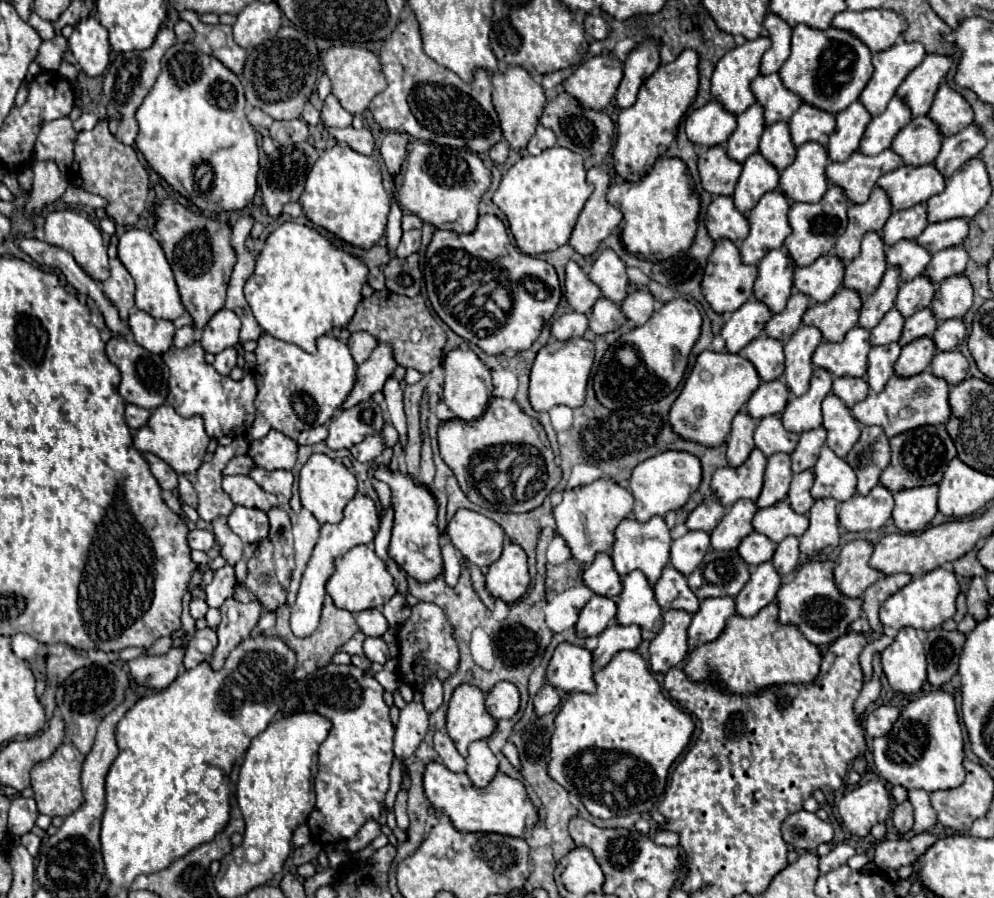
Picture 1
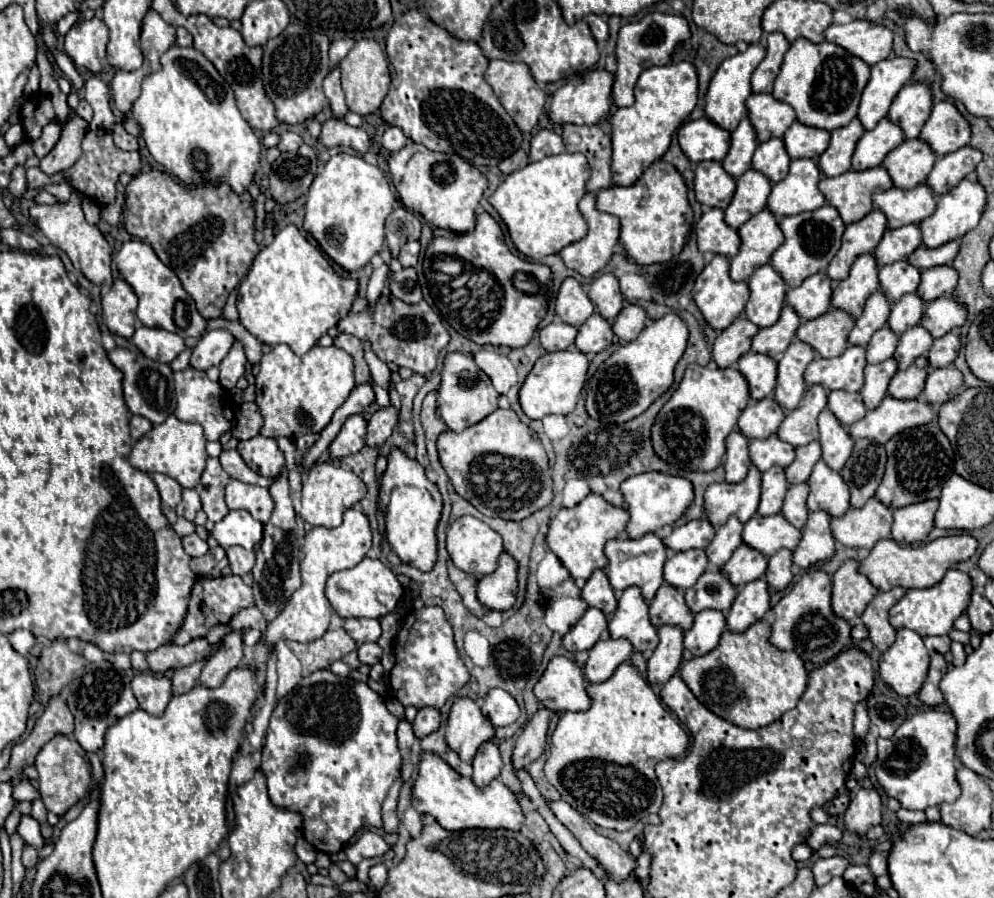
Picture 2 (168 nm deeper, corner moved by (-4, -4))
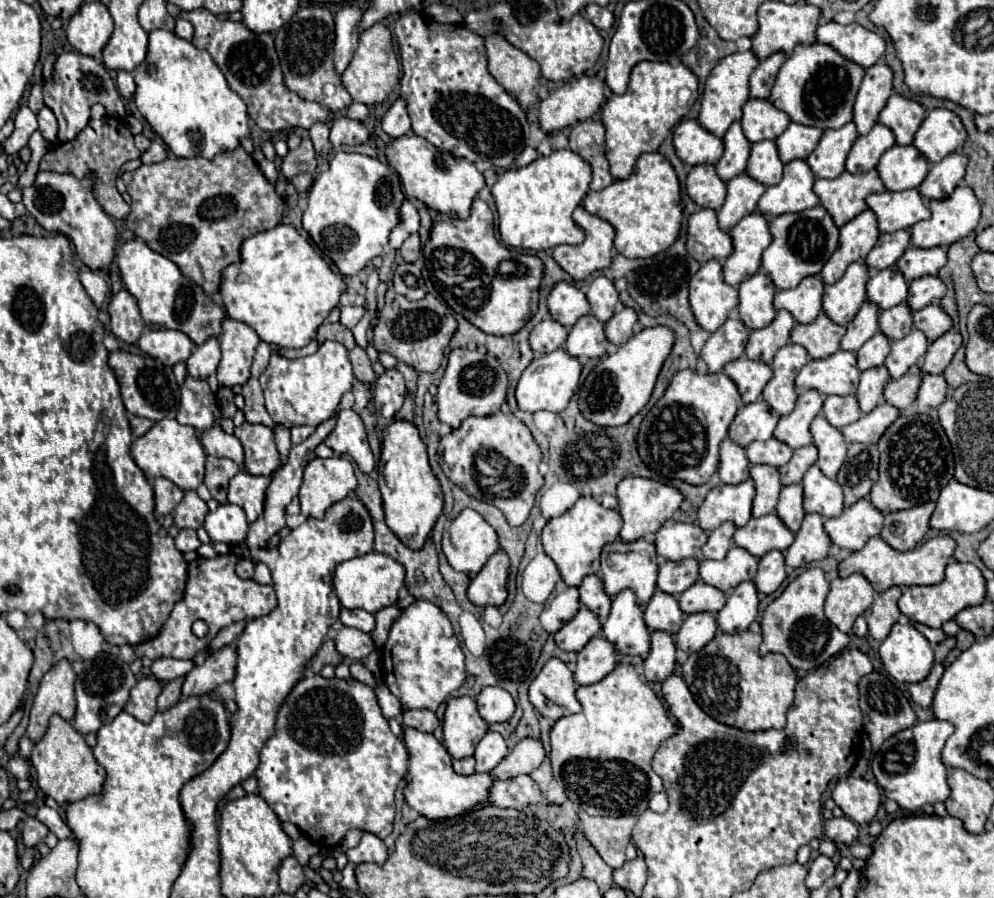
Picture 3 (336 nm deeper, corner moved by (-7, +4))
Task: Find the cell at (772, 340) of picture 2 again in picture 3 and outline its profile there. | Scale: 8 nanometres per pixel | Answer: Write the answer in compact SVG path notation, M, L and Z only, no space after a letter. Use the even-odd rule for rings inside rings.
M779 310L775 320L769 326L751 330L751 336L749 336L749 342L745 348L747 358L769 364L773 360L773 356L777 354L777 350L789 342L793 324L795 324L793 314L787 310Z

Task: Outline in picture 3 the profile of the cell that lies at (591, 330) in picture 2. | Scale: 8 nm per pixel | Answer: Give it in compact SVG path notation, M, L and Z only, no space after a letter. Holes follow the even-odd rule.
M587 314L577 320L577 324L569 330L567 338L567 352L571 356L587 356L587 358L597 358L607 352L607 336L605 336L605 324L599 322L593 314Z

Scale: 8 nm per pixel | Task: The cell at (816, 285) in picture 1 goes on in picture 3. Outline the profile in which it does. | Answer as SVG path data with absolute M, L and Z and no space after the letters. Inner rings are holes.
M807 276L801 280L797 288L779 290L775 294L775 308L777 310L787 308L801 324L813 322L823 310L823 304L821 304L823 288L825 284L819 276Z

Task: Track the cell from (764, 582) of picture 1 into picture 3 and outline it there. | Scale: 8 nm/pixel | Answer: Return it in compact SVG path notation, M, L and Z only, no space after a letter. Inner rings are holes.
M747 580L735 588L727 604L717 612L717 624L723 632L743 632L759 614L759 596L755 582Z

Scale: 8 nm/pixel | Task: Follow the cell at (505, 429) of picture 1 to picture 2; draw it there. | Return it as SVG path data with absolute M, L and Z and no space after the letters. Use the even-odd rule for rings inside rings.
M510 408L494 410L464 432L442 432L438 454L454 490L484 516L518 522L552 502L548 456L538 436Z

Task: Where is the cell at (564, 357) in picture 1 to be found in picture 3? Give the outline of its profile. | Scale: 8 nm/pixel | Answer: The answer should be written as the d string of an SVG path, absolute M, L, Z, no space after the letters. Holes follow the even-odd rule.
M559 348L555 352L547 352L537 356L523 372L517 384L517 404L521 410L527 412L537 412L537 410L549 410L549 412L561 412L571 396L575 394L579 386L579 376L581 376L581 362L579 358L571 356L567 350Z

